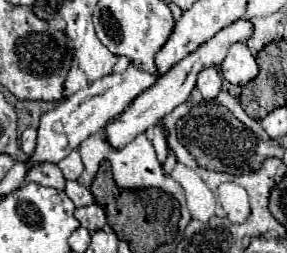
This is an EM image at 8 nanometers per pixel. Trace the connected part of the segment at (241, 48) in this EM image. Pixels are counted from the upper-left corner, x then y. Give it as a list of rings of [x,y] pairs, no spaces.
[[[236,42],[230,46],[224,62],[222,62],[222,74],[232,84],[248,84],[252,78],[258,76],[258,64],[256,56],[244,42]]]

